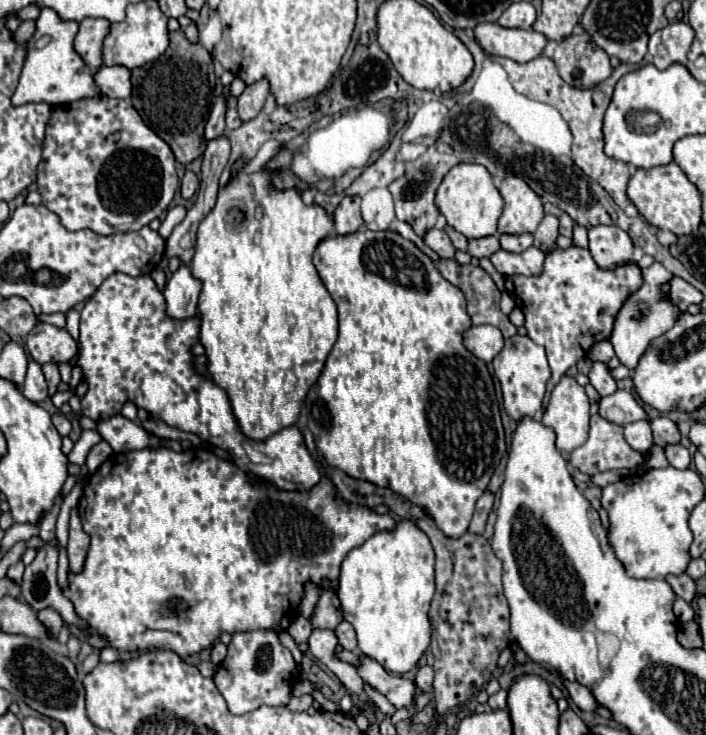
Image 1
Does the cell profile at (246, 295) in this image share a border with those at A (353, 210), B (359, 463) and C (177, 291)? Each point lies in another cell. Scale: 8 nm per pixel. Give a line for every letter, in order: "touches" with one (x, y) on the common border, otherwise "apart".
A: touches (333, 224)
B: touches (337, 316)
C: touches (200, 288)

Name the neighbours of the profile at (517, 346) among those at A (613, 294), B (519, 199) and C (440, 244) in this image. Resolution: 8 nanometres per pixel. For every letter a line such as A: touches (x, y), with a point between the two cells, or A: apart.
A: touches (548, 367)
B: apart
C: apart

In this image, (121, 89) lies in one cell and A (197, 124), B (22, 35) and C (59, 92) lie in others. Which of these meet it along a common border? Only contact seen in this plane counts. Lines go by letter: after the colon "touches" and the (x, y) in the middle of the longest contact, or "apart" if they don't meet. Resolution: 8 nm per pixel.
A: touches (131, 84)
B: apart
C: touches (95, 83)

